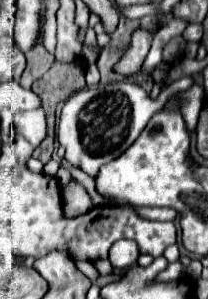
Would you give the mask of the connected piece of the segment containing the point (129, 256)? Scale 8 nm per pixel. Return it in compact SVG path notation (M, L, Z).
M120 239L109 249L108 259L113 267L119 269L129 269L137 261L137 257L139 257L139 249L133 240Z

